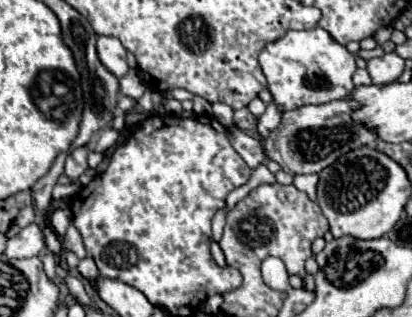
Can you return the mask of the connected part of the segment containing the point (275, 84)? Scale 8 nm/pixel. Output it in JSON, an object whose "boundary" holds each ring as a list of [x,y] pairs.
{"boundary":[[[321,27],[311,31],[289,31],[283,39],[269,43],[261,51],[259,63],[267,77],[269,91],[281,111],[347,99],[355,89],[351,81],[357,69],[355,57]]]}

